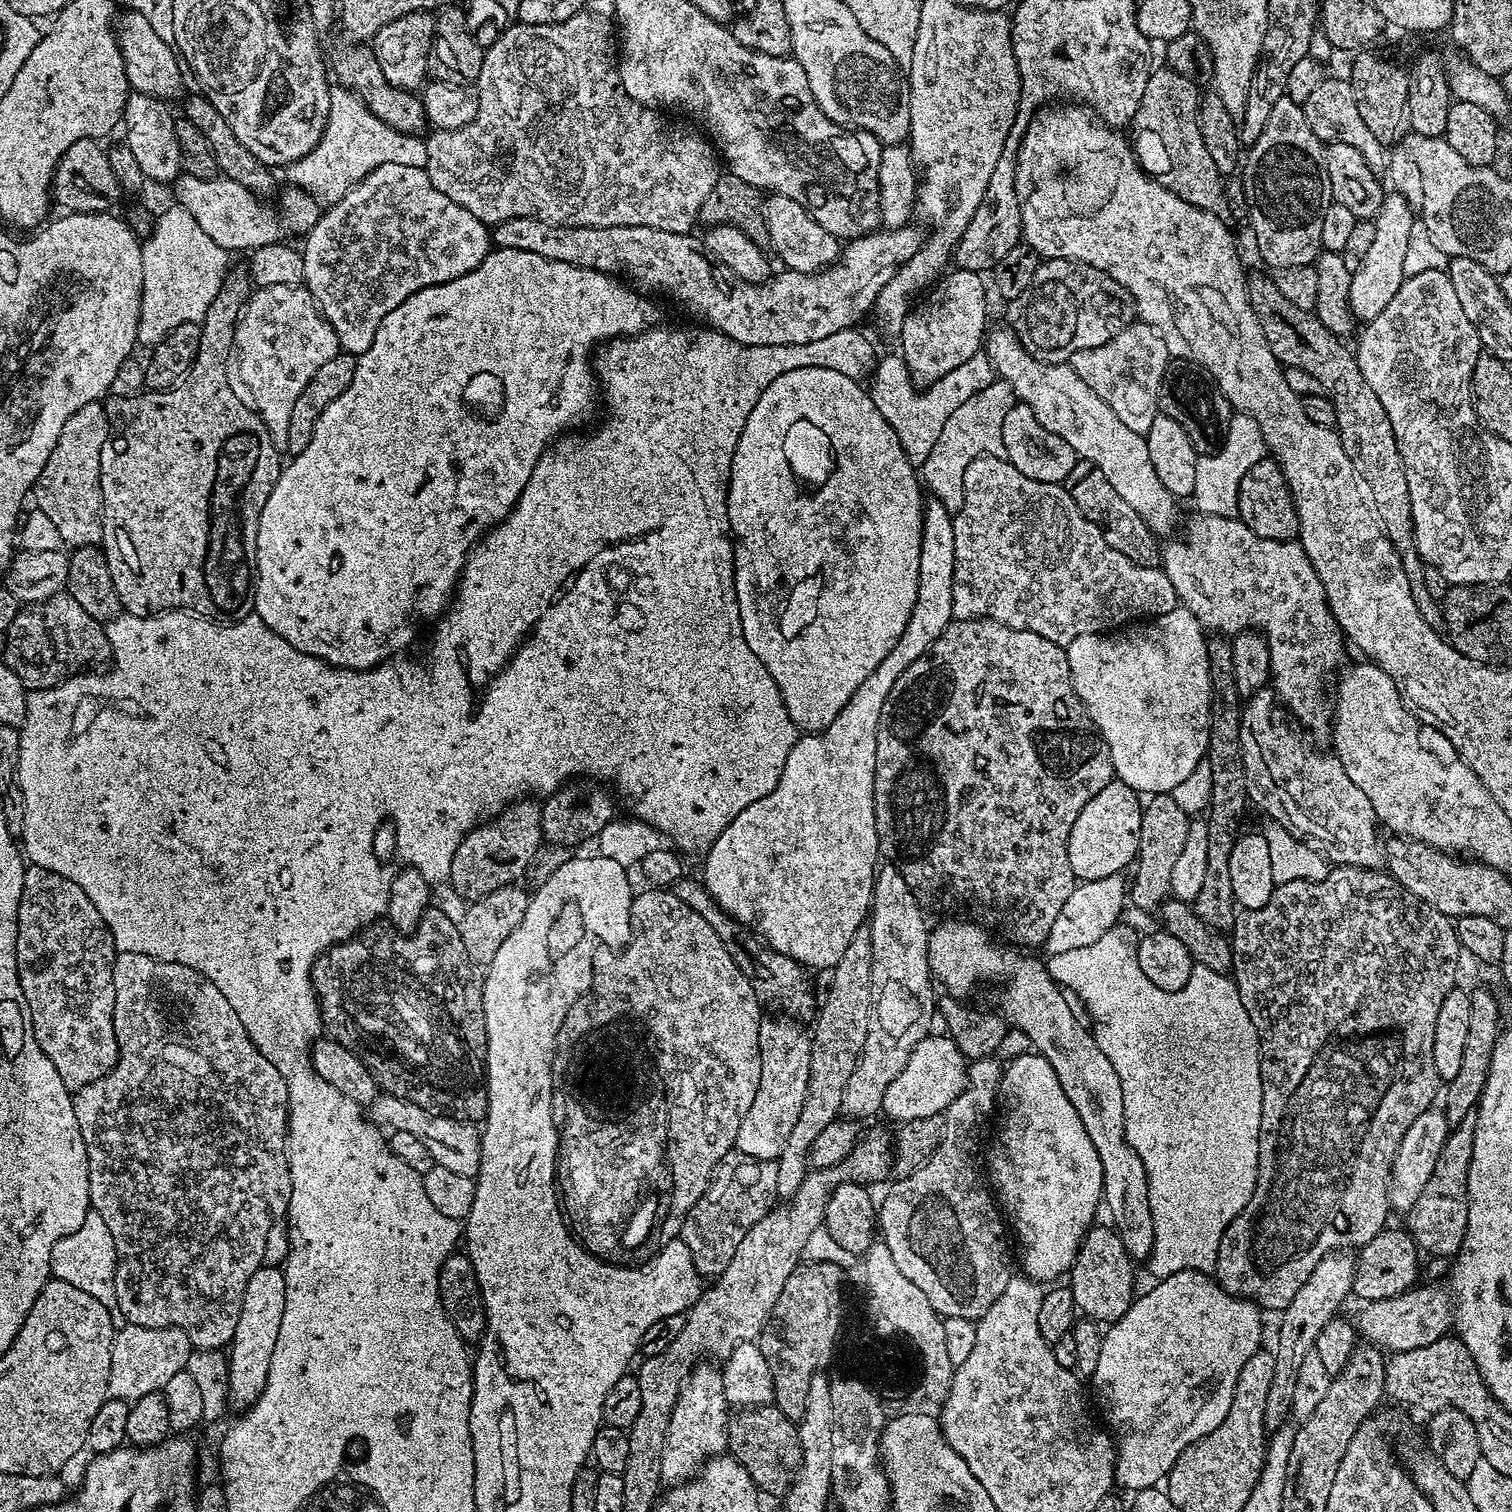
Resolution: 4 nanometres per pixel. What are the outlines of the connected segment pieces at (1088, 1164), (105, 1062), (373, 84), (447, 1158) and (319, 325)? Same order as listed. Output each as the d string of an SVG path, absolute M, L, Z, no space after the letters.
M1029 1050L1023 1056L1013 1056L1007 1061L1000 1077L999 1116L996 1137L988 1152L991 1187L1002 1205L1003 1215L1010 1221L1011 1231L1014 1236L1016 1231L1024 1247L1023 1275L1037 1282L1059 1281L1056 1279L1071 1269L1084 1235L1093 1227L1096 1207L1101 1207L1104 1195L1102 1158L1098 1158L1098 1150L1094 1142L1090 1142L1090 1134L1086 1134L1086 1126L1082 1126L1078 1110L1074 1110L1070 1098L1066 1098L1066 1090L1062 1090L1062 1082L1058 1082L1054 1066L1050 1066L1050 1062L1046 1062L1046 1058L1035 1051Z
M29 863L22 878L22 898L18 902L18 922L16 923L16 973L20 977L22 994L26 994L28 1016L32 1020L32 1033L42 1046L42 1054L54 1062L54 1070L58 1070L58 1078L69 1090L82 1086L90 1086L90 1082L98 1082L106 1073L111 1072L118 1058L118 1042L114 1034L114 962L116 961L116 943L94 902L86 898L86 890L78 886L78 882L70 882L70 878L62 878L62 874L54 874L54 870L46 870L42 866Z
M344 44L328 56L335 81L357 94L366 107L392 129L404 134L421 135L428 124L423 101L411 91L401 90L387 82L369 45L352 44Z
M382 1094L382 1102L375 1102L370 1107L370 1119L381 1129L393 1128L396 1132L405 1132L413 1136L428 1151L429 1161L436 1166L444 1166L457 1174L475 1177L482 1162L482 1142L472 1128L464 1128L462 1124L452 1124L452 1120L432 1120L426 1115L422 1106L414 1106L414 1102L403 1100L397 1096Z
M294 285L266 286L256 288L244 305L244 312L236 324L235 359L240 359L240 380L248 391L247 399L250 401L256 413L262 418L274 446L278 450L288 447L286 434L290 431L290 414L294 410L294 402L298 402L298 394L306 390L306 382L314 378L318 366L330 362L337 352L341 351L338 338L330 326L330 322L324 319L316 302L308 293L307 287Z

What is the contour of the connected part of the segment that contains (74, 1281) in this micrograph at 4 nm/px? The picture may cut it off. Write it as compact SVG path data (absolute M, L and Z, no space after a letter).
M89 1210L82 1226L74 1230L74 1234L66 1234L54 1246L52 1251L52 1276L62 1282L70 1282L70 1286L78 1286L78 1290L86 1290L90 1298L98 1298L102 1306L109 1310L116 1307L114 1294L114 1274L116 1273L116 1247L110 1229L102 1222L102 1214Z

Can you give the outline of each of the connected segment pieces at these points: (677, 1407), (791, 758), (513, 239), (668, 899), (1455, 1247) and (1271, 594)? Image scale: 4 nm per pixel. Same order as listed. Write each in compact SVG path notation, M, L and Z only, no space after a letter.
M701 1362L692 1369L684 1389L678 1394L678 1402L674 1404L674 1414L670 1414L670 1430L666 1434L666 1446L662 1446L662 1481L671 1486L691 1480L706 1461L719 1456L728 1446L728 1417L730 1405L723 1390L723 1374L719 1367L711 1368L711 1363Z
M935 498L925 499L922 558L918 562L918 598L914 604L914 610L910 614L910 622L906 622L906 630L902 630L902 638L898 638L894 650L890 650L890 654L886 654L886 658L882 658L882 662L878 664L878 670L874 670L874 674L870 674L870 678L866 678L866 682L862 682L862 686L858 686L858 690L854 690L850 702L846 702L846 706L842 706L838 718L834 718L834 722L830 722L830 726L826 726L823 732L804 734L797 739L796 745L793 746L786 758L786 766L778 778L778 786L774 786L774 790L770 794L766 794L766 798L758 798L758 802L750 802L750 806L746 806L746 810L742 810L742 814L738 814L738 818L734 818L734 822L730 822L730 826L726 826L726 830L722 830L722 834L718 834L718 838L706 849L705 856L708 857L704 860L702 883L705 890L712 895L714 902L726 914L730 914L737 922L746 925L748 929L755 932L767 947L774 949L776 952L781 952L783 956L794 958L808 970L813 970L812 968L831 970L838 962L838 958L842 958L846 946L850 946L850 938L854 938L858 929L865 927L870 915L872 881L876 879L878 871L876 860L878 861L880 856L880 843L878 842L876 819L874 818L874 782L876 781L874 778L874 758L876 757L878 718L882 714L882 706L886 702L890 690L894 690L894 682L898 682L901 674L917 658L928 651L930 645L938 638L938 634L942 634L942 630L946 630L946 626L951 624L954 619L952 615L952 591L954 590L954 522L952 517L953 513L948 512L946 506L942 506L940 500Z
M506 218L502 222L491 225L490 240L496 248L505 248L506 250L522 250L530 254L538 254L538 258L546 258L550 262L566 262L573 264L579 268L592 268L595 272L606 272L613 278L623 278L625 281L631 282L637 289L643 290L645 293L653 294L657 292L660 296L669 296L678 307L684 312L689 312L692 316L697 316L701 320L701 325L707 326L709 329L721 332L724 336L729 336L734 342L745 344L746 346L802 346L806 342L822 342L822 338L830 338L830 334L838 334L838 330L846 330L847 328L855 328L861 322L860 319L864 315L871 313L876 307L876 299L882 290L882 286L886 286L886 282L890 282L890 278L894 278L894 274L903 264L910 258L914 258L914 254L918 254L918 250L926 239L926 232L923 227L912 228L913 226L905 226L902 228L890 228L887 230L877 230L866 236L859 236L857 240L847 241L843 245L842 251L834 264L829 264L827 268L820 269L819 272L794 272L791 270L780 270L773 275L771 280L766 280L762 284L751 284L742 278L729 275L728 280L724 280L725 273L718 270L717 265L713 263L704 245L699 239L695 240L695 235L683 232L682 234L674 234L670 230L654 230L650 226L610 226L609 228L575 228L574 226L554 226L550 222L538 222L534 218Z
M672 890L647 891L633 895L632 936L628 944L619 951L597 947L592 956L592 984L600 996L600 1020L632 1008L636 1016L648 1020L660 1040L660 1068L664 1068L672 1091L672 1164L676 1164L676 1200L672 1200L675 1220L668 1220L666 1226L666 1238L670 1241L679 1237L686 1214L712 1183L721 1160L735 1149L738 1126L742 1126L742 1118L750 1110L754 1094L758 1094L758 1078L762 1078L758 1050L762 1005L754 994L754 986L750 986L748 973L738 970L738 966L732 968L734 958L728 960L726 946L722 946L718 934L702 915L680 901Z
M1475 1115L1468 1116L1460 1125L1451 1129L1446 1142L1442 1146L1442 1154L1438 1154L1438 1163L1434 1165L1434 1174L1430 1178L1430 1182L1426 1182L1426 1190L1422 1190L1418 1202L1414 1202L1407 1209L1408 1225L1406 1225L1406 1228L1412 1239L1416 1241L1417 1249L1421 1253L1427 1254L1429 1252L1432 1256L1452 1258L1460 1251L1462 1242L1466 1238L1466 1230L1468 1229L1468 1175L1474 1154L1475 1129Z
M1196 515L1185 526L1181 540L1172 540L1162 548L1162 567L1166 578L1170 578L1174 585L1177 601L1190 610L1209 633L1231 638L1255 630L1264 635L1270 646L1270 687L1276 693L1277 701L1295 719L1297 716L1305 724L1303 727L1309 733L1313 732L1313 737L1327 737L1334 712L1330 707L1329 693L1328 696L1324 693L1324 683L1344 660L1346 637L1330 610L1324 583L1318 578L1306 550L1299 539L1262 538L1239 518Z

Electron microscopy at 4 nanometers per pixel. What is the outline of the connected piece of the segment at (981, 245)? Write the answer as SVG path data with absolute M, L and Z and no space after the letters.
M1019 127L1010 130L1006 138L1006 146L1002 146L1002 158L998 158L994 166L994 174L990 174L990 186L986 186L986 194L974 210L974 218L970 226L962 234L962 238L956 244L954 264L957 269L966 272L987 273L995 268L996 264L1010 250L1014 250L1016 244L1021 243L1024 234L1022 222L1021 193L1016 193L1016 180L1018 184L1018 161L1020 159L1020 141L1022 132Z

